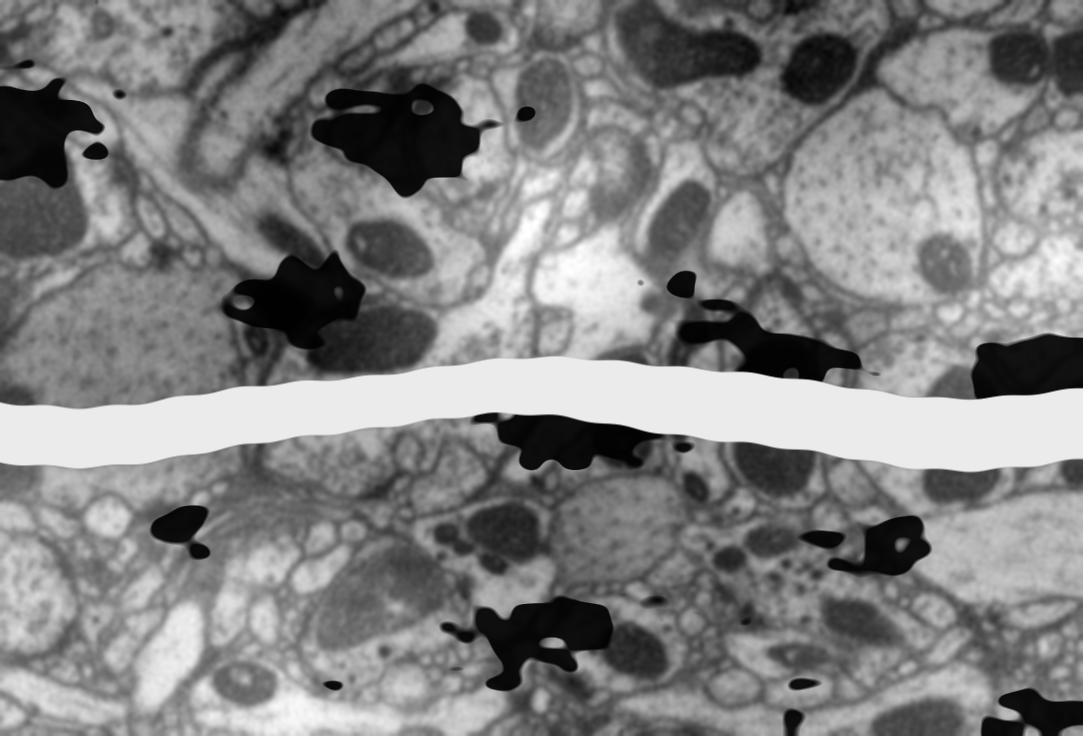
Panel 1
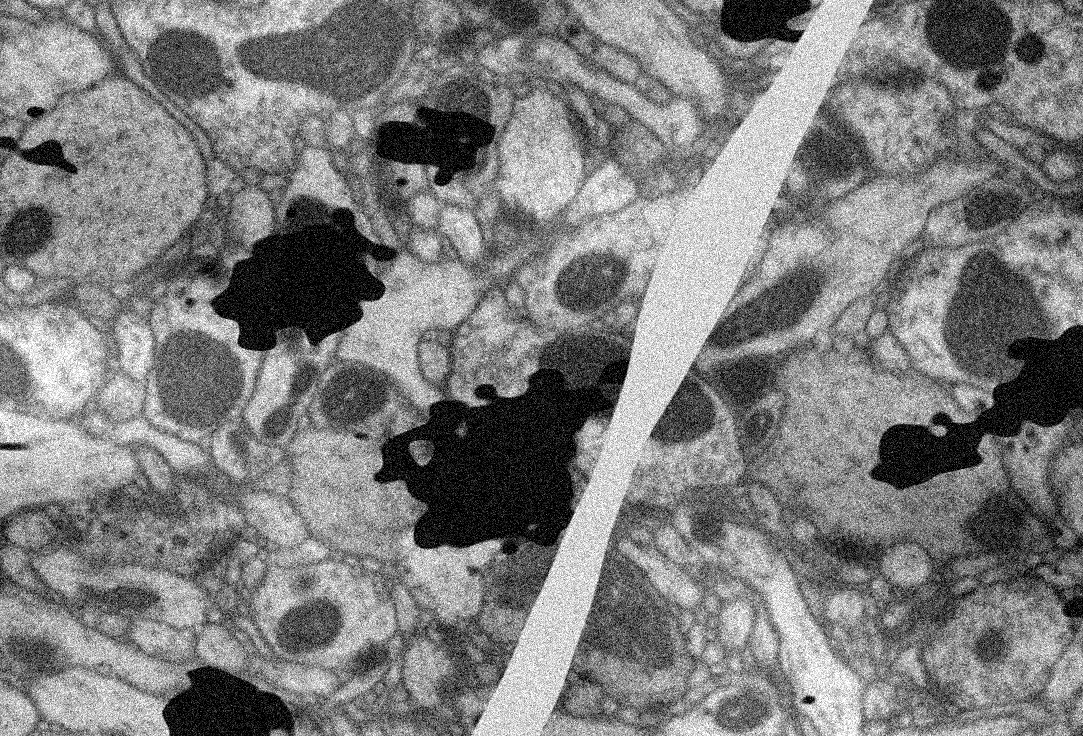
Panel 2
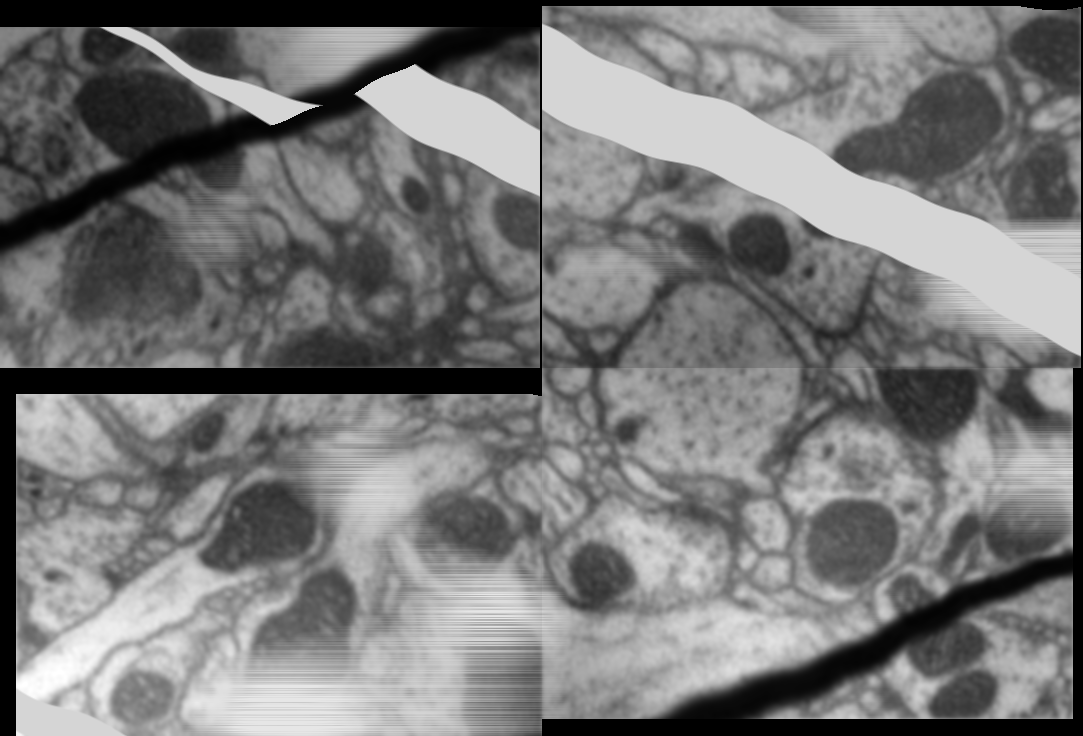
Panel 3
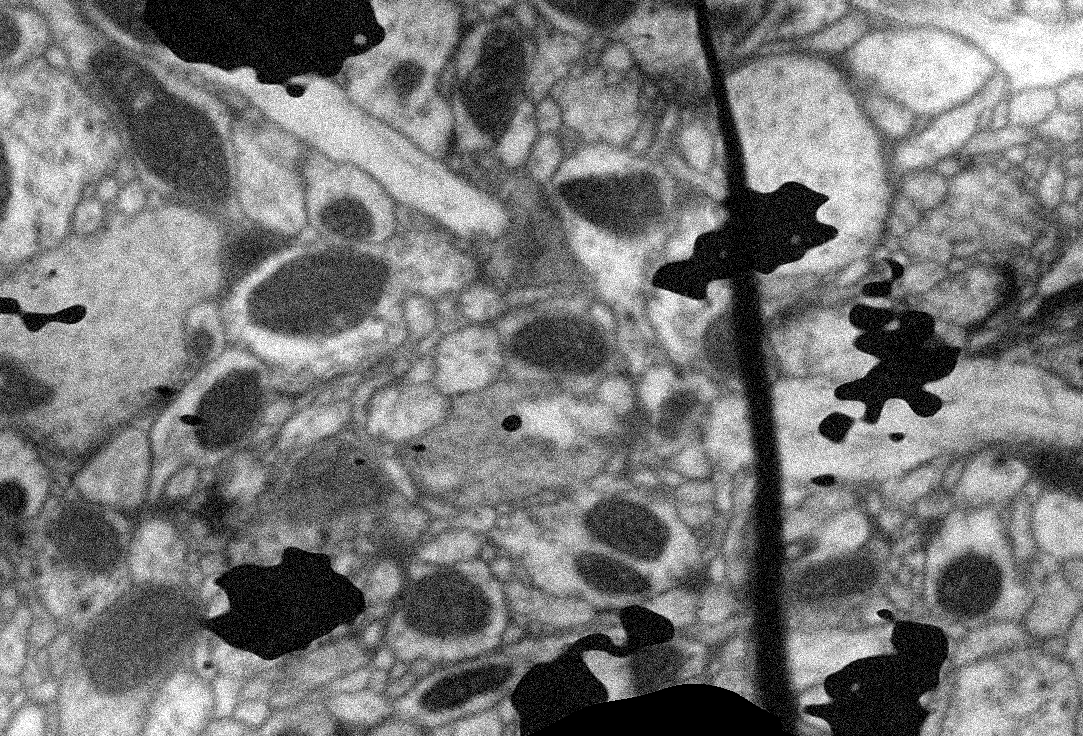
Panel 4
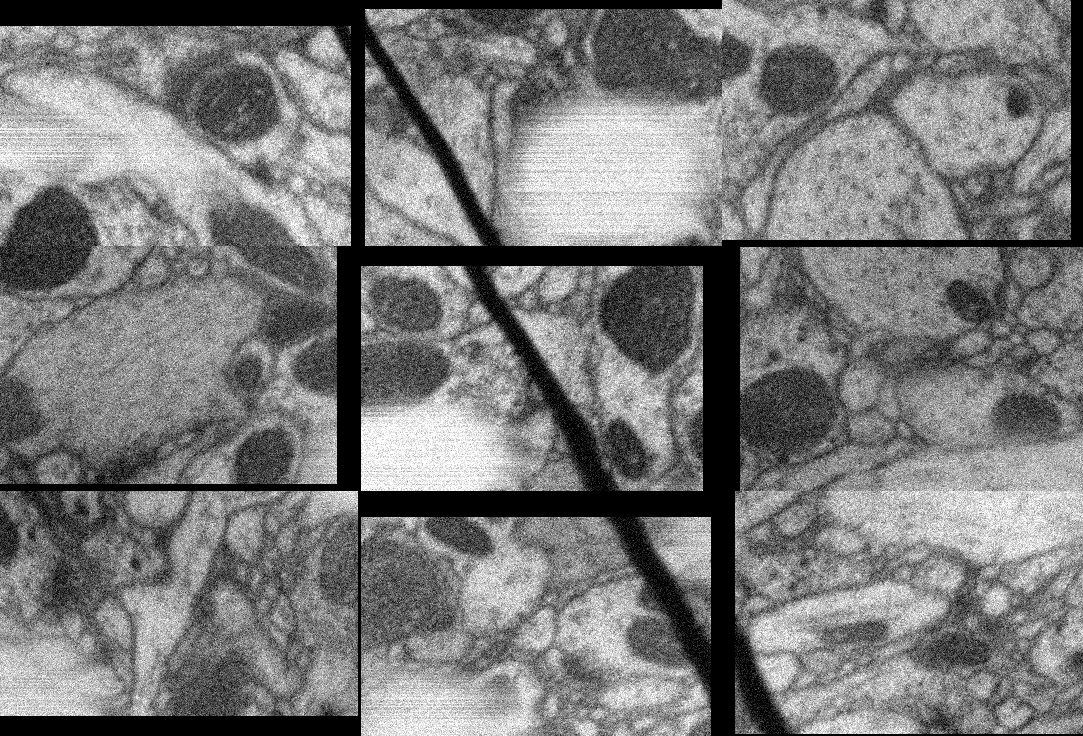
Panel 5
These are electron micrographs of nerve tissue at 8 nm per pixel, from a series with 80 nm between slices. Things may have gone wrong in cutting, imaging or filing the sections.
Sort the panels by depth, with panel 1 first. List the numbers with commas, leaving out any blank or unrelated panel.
1, 2, 5, 3, 4

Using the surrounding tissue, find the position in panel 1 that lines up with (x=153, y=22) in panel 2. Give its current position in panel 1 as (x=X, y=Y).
(x=855, y=28)

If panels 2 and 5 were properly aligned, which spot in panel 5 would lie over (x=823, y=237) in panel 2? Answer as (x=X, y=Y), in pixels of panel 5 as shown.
(x=246, y=196)

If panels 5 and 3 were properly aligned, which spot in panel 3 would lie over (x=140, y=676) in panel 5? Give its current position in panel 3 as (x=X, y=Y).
(x=409, y=347)

